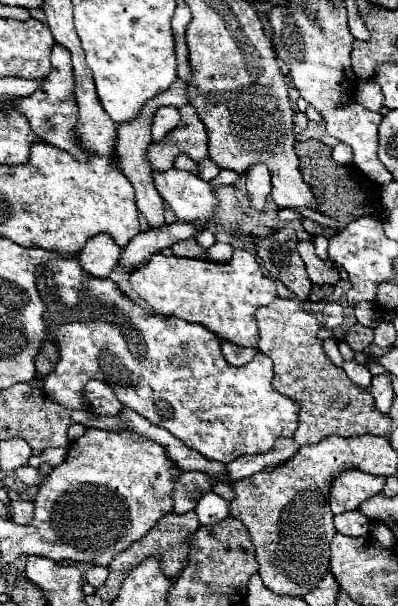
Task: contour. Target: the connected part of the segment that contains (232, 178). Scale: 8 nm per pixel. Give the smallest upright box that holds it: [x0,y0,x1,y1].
[209,169,239,189]

